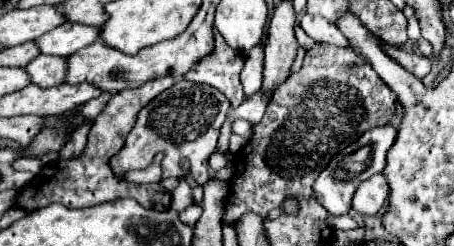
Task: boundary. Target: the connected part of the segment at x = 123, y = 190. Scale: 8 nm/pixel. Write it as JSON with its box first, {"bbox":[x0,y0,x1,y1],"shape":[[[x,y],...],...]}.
{"bbox":[17,77,175,211],"shape":[[[157,77],[153,81],[147,81],[147,85],[125,89],[123,93],[115,93],[113,99],[107,103],[107,107],[97,115],[95,123],[91,125],[89,141],[83,155],[77,159],[57,159],[45,165],[39,175],[35,175],[25,187],[19,189],[17,205],[21,209],[35,211],[51,203],[63,203],[67,207],[91,207],[91,205],[115,201],[121,197],[133,197],[143,207],[153,207],[155,211],[169,209],[171,193],[167,189],[163,189],[159,183],[155,183],[153,187],[137,187],[137,185],[119,181],[109,167],[109,159],[113,157],[115,151],[119,151],[125,145],[125,137],[131,131],[131,125],[135,125],[135,117],[139,109],[147,105],[147,101],[157,97],[161,91],[171,87],[173,83],[175,83],[173,77]]]}

